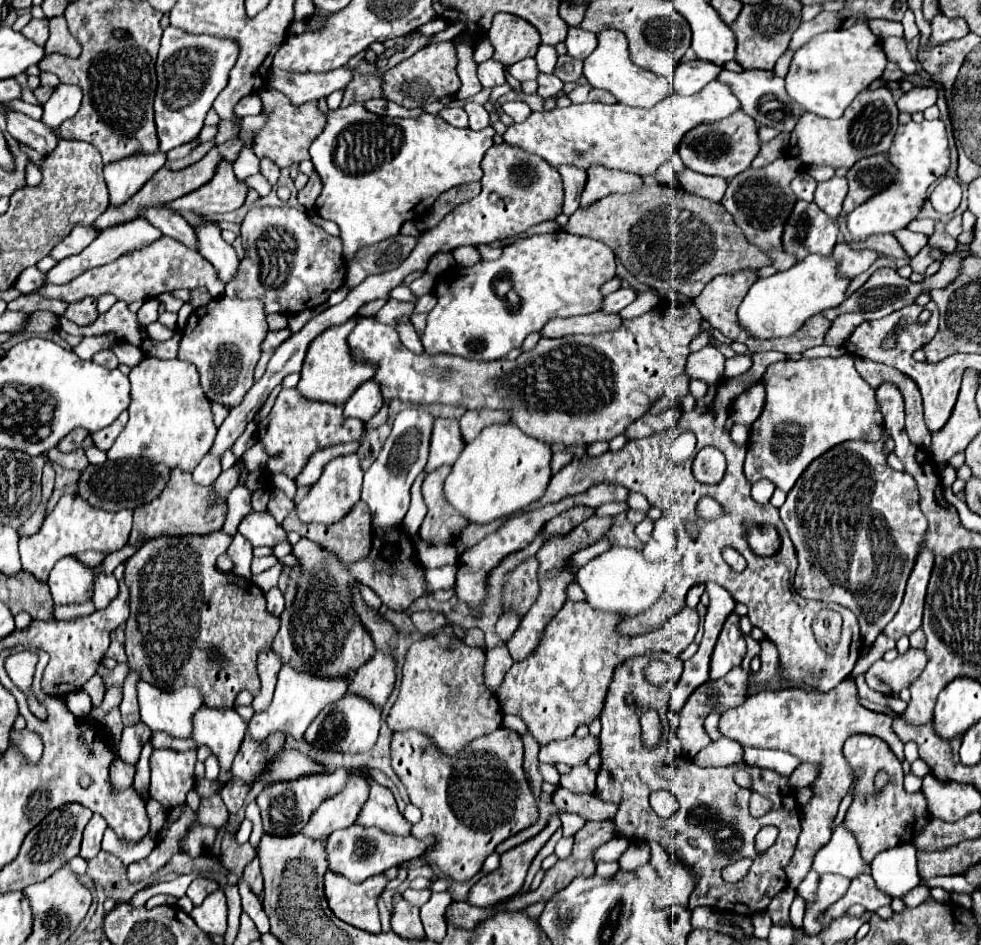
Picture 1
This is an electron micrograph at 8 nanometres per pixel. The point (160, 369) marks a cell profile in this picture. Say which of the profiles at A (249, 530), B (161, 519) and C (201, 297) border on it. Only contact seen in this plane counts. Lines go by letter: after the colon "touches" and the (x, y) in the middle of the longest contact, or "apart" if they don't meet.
A: apart
B: touches (180, 469)
C: apart

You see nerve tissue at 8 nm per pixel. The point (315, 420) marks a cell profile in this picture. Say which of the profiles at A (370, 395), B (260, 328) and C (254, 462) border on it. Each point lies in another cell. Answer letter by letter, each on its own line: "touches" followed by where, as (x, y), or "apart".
A: touches (351, 417)
B: apart
C: touches (265, 453)

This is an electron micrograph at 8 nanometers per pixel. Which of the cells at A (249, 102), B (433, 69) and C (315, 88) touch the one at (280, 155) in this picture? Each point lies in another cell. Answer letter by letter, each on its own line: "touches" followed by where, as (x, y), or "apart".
A: touches (261, 101)
B: apart
C: touches (288, 98)

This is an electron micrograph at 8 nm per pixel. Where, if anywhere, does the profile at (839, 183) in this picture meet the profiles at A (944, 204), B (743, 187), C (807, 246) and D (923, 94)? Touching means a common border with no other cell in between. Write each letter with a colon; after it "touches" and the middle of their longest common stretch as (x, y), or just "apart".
A: apart
B: apart
C: touches (824, 212)
D: apart

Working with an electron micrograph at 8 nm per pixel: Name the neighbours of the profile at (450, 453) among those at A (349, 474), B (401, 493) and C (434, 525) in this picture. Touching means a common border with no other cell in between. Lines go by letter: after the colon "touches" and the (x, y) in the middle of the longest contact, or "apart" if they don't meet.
A: apart
B: touches (428, 445)
C: touches (439, 466)

